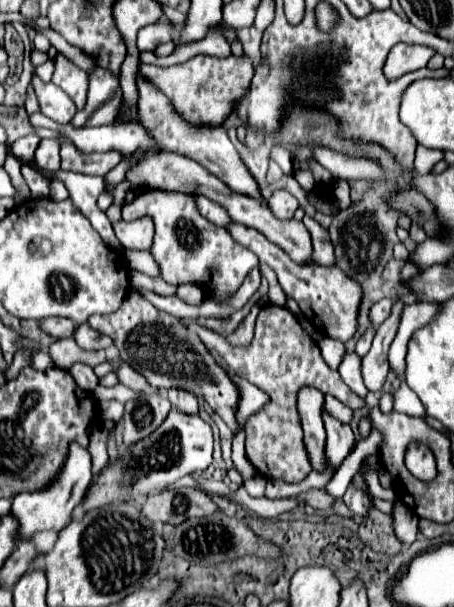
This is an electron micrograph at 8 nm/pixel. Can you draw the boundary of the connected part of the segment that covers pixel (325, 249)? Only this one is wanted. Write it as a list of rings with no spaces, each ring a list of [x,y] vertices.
[[[304,216],[302,222],[304,222],[304,226],[308,228],[308,232],[312,236],[312,262],[334,266],[334,252],[332,252],[332,244],[330,244],[326,228],[322,228],[310,216]]]

